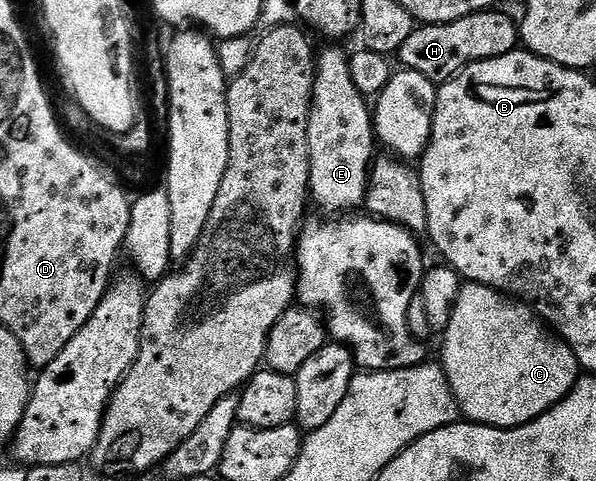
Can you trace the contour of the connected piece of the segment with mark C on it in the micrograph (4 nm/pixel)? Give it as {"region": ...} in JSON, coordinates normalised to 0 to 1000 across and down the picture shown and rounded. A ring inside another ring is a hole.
{"region":[[[780,586],[775,593],[757,674],[750,674],[743,703],[747,713],[740,719],[737,753],[747,763],[747,780],[772,859],[785,875],[802,877],[805,886],[849,894],[884,881],[938,840],[938,832],[958,815],[971,784],[968,742],[955,717],[926,692],[888,636],[802,586]]]}

